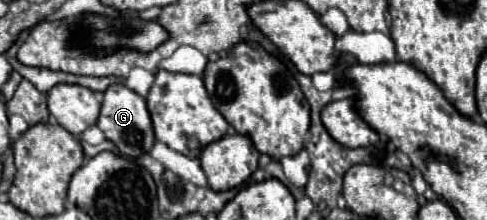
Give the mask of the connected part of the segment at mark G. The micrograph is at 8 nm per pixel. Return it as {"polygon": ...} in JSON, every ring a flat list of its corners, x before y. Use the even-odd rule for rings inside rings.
{"polygon":[[116,83,110,85,104,91,104,101,102,101,102,111,96,123,102,133,106,135,106,139,110,139,112,143,116,143,116,147,120,149,120,153,124,157,140,157,144,153,150,151,152,143,154,143,154,131,152,131,152,121,150,121,150,113,146,109,146,99,140,97,138,93,130,91,126,85]]}

